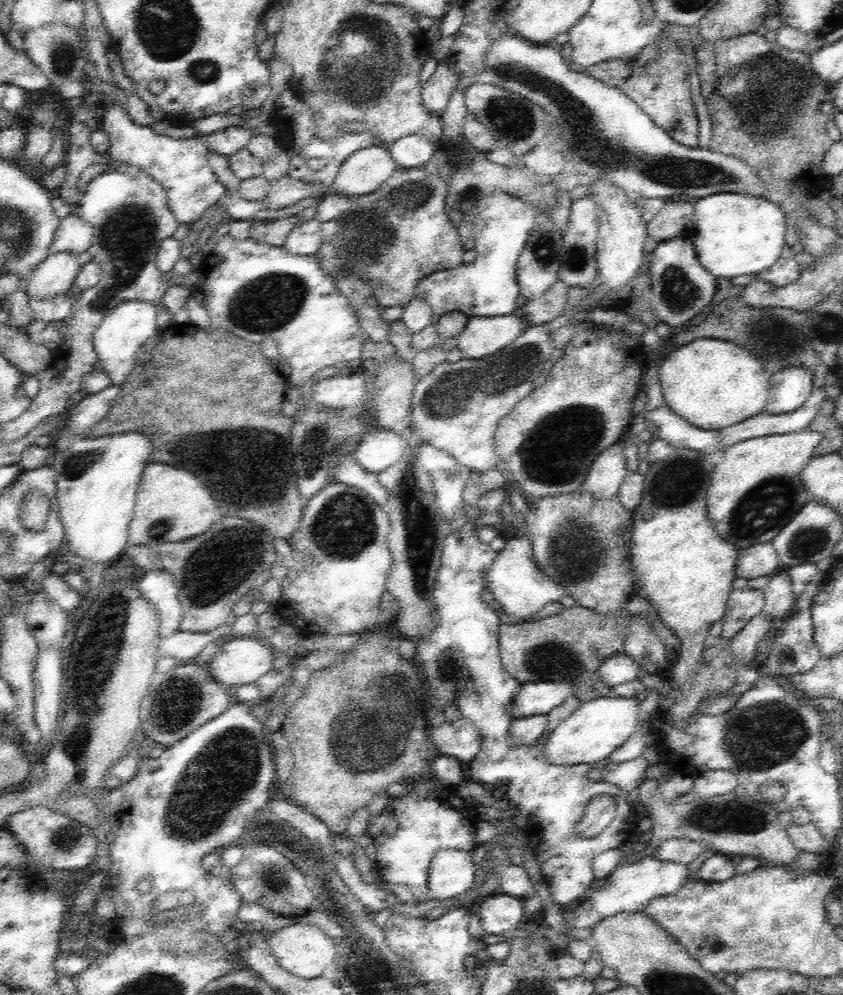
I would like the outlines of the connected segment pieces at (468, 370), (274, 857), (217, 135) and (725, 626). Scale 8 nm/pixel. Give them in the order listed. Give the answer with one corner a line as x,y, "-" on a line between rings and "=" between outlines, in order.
529,322
522,334
508,346
501,348
489,357
481,359
461,359
457,362
442,361
434,370
418,379
413,390
411,423
424,444
432,445
449,452
462,466
470,472
486,472
497,467
498,455
494,451
494,432
500,422
514,408
514,405
528,396
534,386
532,382
542,372
542,363
551,360
556,349
550,339
551,331
543,324
=
262,842
246,845
242,843
242,860
228,872
223,872
240,895
241,902
255,902
278,916
302,917
311,910
320,908
316,895
306,886
301,870
274,845
=
230,126
209,135
199,135
212,152
230,156
244,148
253,137
252,131
242,126
=
732,589
726,600
722,621
722,639
732,639
752,616
760,614
765,603
764,589

